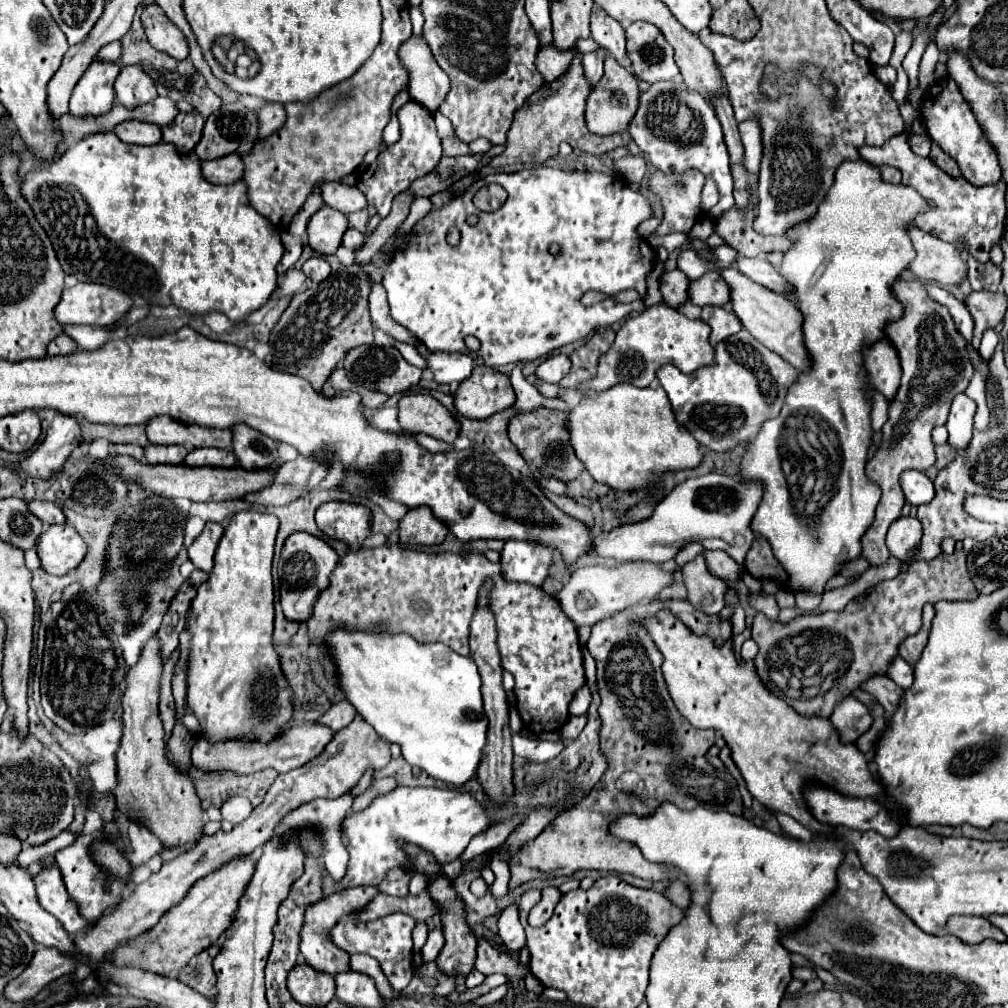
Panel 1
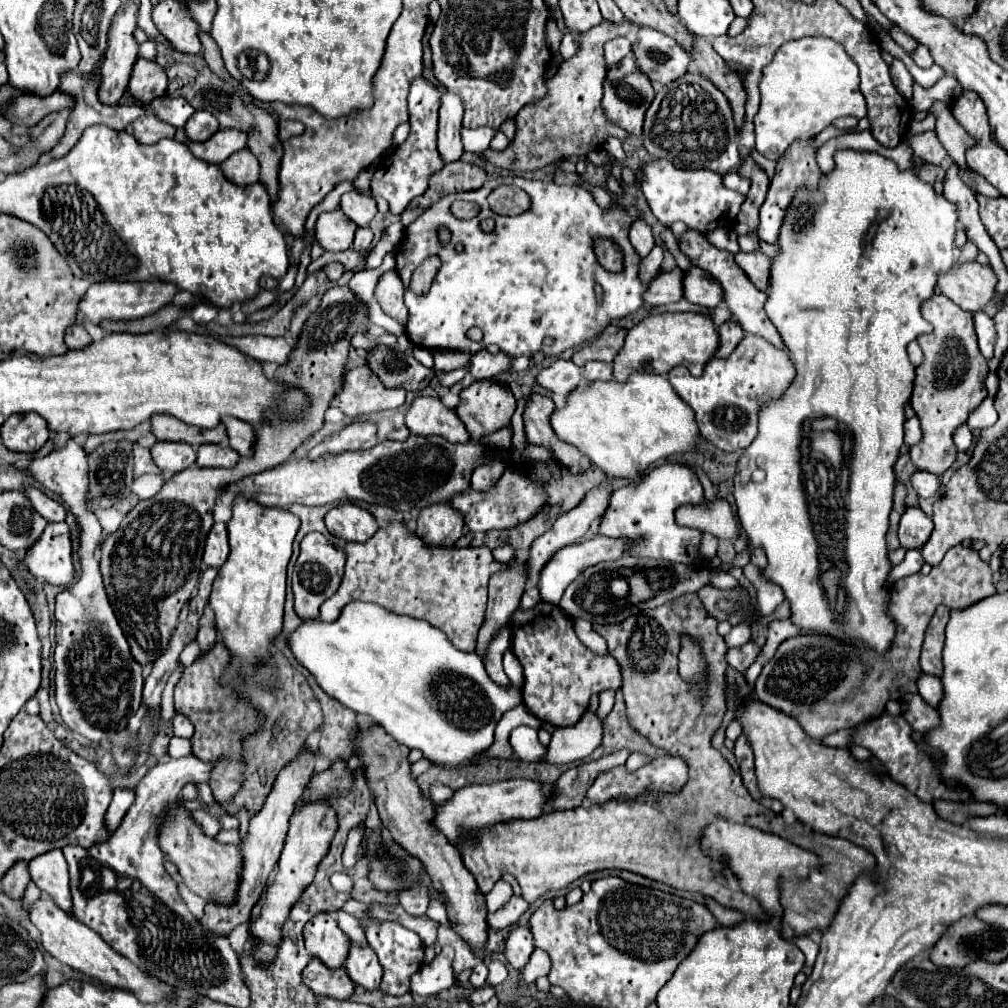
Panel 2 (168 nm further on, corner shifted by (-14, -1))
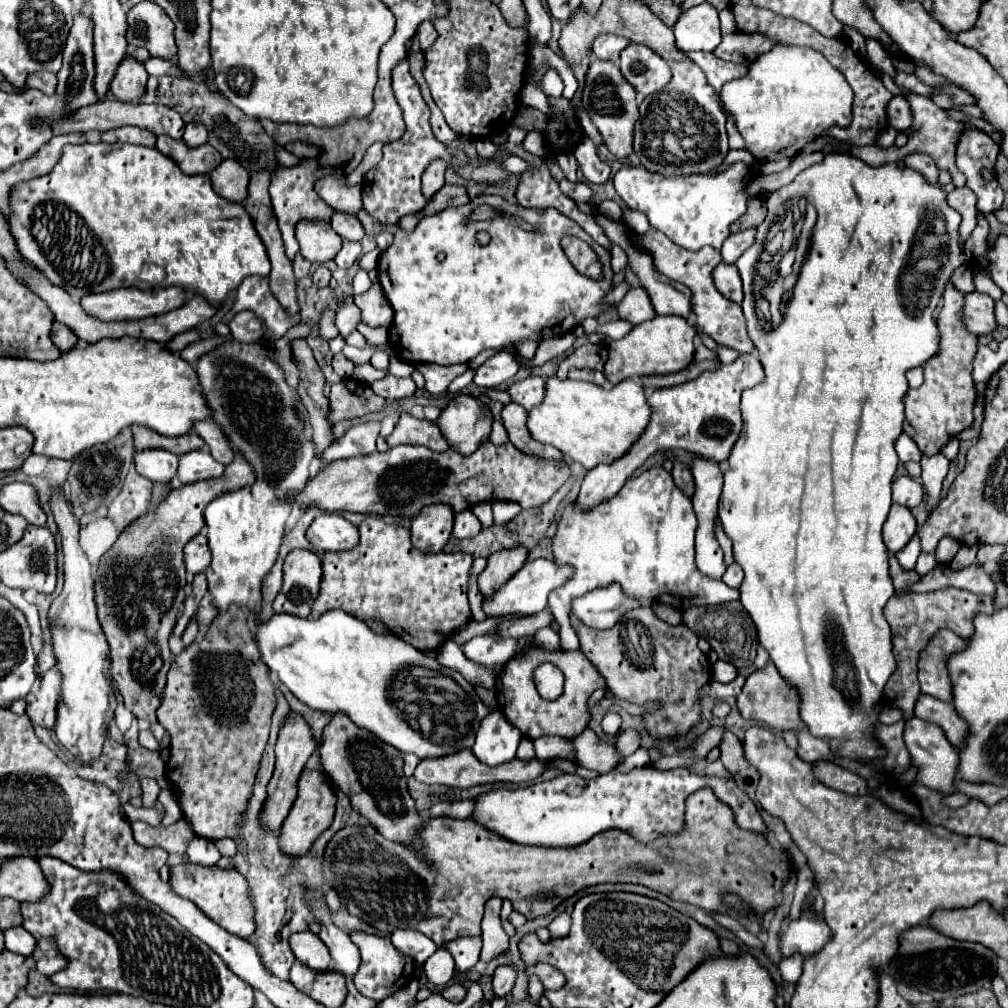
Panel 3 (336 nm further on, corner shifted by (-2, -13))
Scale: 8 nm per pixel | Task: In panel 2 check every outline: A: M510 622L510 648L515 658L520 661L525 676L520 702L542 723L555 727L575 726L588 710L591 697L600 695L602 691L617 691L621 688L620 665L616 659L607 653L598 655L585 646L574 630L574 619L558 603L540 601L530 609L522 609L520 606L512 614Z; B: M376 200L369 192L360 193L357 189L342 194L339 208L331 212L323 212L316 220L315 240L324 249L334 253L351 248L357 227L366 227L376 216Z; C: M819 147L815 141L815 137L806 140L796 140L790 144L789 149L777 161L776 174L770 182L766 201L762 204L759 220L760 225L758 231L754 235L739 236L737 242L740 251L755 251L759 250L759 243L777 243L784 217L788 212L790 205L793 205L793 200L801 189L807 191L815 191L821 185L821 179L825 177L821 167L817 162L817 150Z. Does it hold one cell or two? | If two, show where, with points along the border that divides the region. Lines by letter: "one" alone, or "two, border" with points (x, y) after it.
A: one
B: two, border (339, 206), (347, 216), (357, 226)
C: one

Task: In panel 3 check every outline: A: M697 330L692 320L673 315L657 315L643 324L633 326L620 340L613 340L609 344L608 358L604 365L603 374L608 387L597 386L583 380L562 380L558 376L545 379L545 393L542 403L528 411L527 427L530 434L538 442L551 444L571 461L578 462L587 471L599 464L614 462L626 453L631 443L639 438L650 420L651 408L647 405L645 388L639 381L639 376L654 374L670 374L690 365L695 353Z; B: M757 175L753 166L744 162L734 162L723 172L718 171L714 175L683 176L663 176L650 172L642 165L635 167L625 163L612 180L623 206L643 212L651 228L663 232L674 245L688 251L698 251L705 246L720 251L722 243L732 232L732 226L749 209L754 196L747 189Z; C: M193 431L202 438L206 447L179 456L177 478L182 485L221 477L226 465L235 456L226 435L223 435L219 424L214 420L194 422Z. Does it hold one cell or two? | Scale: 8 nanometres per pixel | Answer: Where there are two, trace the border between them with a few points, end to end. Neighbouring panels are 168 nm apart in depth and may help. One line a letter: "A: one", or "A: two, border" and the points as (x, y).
A: two, border (638, 379), (626, 378), (608, 386)
B: one
C: two, border (206, 447), (215, 458), (225, 466)

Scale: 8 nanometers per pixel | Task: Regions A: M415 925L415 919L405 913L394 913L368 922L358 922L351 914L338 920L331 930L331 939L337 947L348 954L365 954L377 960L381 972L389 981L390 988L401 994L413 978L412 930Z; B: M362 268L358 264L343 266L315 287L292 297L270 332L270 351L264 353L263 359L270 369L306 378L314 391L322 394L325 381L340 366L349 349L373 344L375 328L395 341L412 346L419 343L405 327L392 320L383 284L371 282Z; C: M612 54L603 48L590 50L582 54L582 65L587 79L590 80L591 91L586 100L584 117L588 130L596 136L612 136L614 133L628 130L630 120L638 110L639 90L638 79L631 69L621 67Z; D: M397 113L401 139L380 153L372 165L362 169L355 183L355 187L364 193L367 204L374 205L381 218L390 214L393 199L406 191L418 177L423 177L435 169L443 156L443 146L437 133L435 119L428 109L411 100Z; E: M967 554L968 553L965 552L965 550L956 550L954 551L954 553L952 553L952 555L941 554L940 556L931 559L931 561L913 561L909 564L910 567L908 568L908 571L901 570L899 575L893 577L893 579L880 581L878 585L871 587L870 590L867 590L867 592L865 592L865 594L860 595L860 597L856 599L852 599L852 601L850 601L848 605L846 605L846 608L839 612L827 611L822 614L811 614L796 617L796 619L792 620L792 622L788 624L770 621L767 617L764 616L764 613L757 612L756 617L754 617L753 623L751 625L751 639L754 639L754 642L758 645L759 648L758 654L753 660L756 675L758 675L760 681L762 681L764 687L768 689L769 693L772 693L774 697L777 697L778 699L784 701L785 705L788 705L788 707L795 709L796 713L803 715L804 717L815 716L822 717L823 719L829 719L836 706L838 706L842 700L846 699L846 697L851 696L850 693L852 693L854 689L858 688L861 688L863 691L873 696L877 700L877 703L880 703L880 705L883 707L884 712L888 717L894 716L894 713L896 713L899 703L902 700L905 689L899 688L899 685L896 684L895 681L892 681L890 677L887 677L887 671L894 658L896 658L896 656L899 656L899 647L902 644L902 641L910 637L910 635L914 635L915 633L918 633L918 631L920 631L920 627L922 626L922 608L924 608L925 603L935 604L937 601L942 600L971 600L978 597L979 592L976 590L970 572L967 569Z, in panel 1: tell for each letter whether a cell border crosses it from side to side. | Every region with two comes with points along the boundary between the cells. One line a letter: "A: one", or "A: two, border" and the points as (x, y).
A: one
B: two, border (371, 282), (367, 302), (370, 320), (374, 328)
C: two, border (606, 53), (602, 67), (603, 72), (592, 85)
D: one
E: two, border (886, 676), (874, 674), (860, 687)

